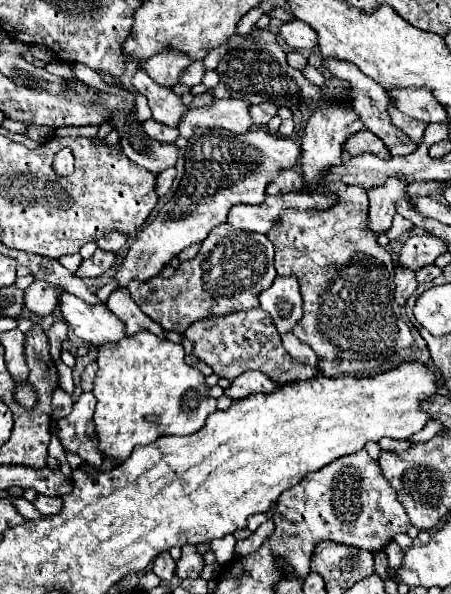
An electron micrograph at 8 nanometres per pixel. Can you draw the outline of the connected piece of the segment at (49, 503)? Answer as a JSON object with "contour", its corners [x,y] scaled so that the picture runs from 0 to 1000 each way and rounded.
{"contour":[[[84,835],[75,852],[93,862],[93,865],[129,865],[133,852],[137,852],[137,842],[133,838],[102,838],[102,835]]]}

